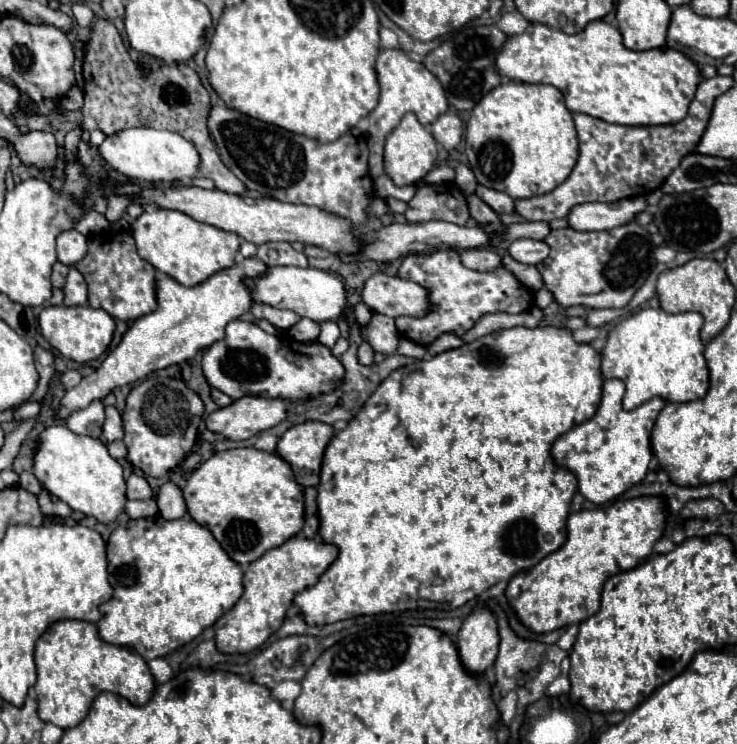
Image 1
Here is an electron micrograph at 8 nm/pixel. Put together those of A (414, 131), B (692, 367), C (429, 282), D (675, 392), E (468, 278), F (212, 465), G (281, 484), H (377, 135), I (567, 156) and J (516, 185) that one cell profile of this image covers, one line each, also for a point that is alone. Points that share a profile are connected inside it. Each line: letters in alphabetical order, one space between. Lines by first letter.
A
B D
C E
F G
H
I J

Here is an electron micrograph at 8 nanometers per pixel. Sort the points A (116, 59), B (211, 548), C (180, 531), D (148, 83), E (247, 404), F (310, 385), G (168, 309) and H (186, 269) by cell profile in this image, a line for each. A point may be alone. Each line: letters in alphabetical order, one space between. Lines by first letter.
A D
B C
E
F
G
H

